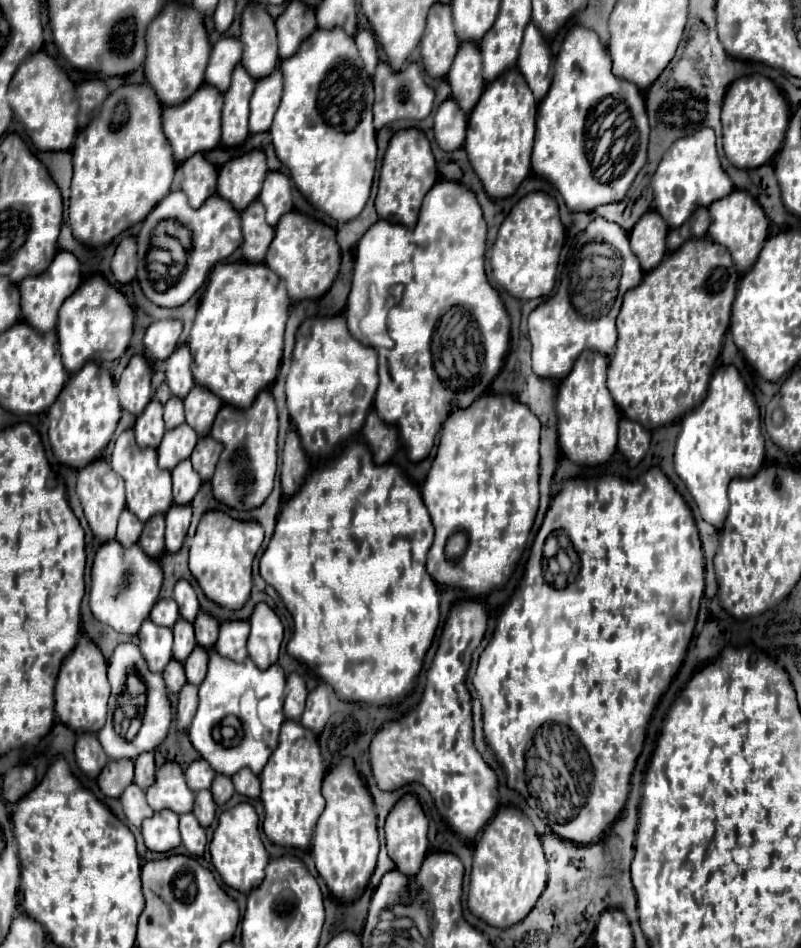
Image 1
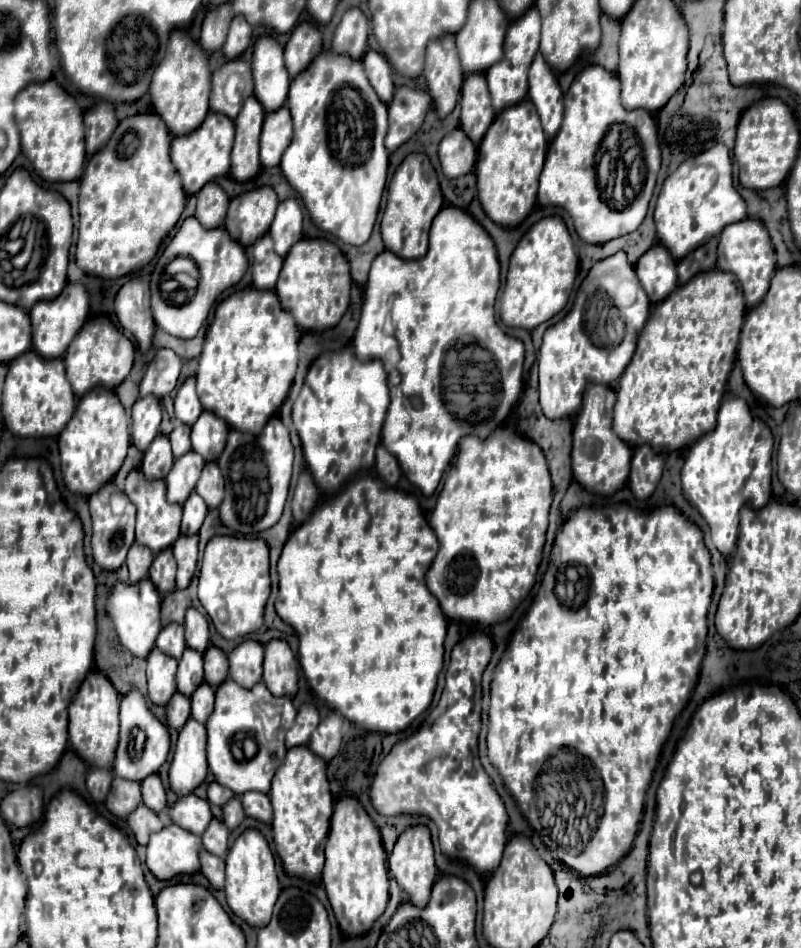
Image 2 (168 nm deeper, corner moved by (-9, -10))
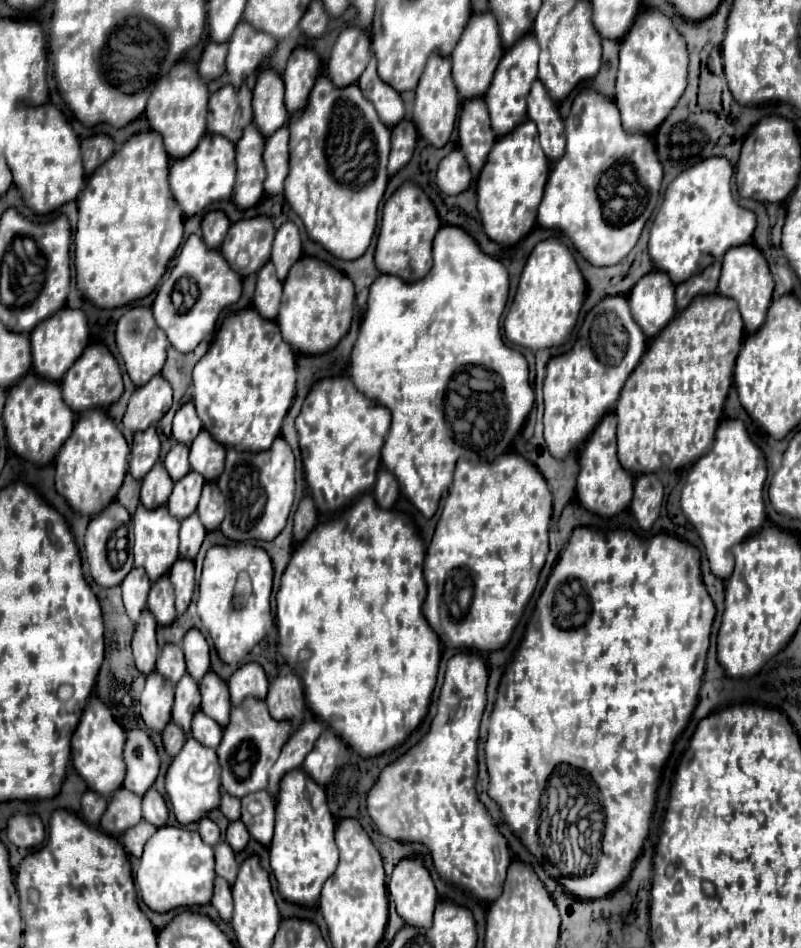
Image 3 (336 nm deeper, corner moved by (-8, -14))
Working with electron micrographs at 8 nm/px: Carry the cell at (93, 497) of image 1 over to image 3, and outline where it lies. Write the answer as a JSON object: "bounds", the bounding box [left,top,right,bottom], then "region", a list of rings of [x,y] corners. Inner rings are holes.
{"bounds":[85,500,133,586],"region":[[[113,500],[109,506],[105,506],[99,514],[95,514],[91,518],[87,534],[85,534],[85,554],[87,554],[89,572],[91,572],[93,580],[99,586],[117,586],[117,584],[121,584],[121,580],[133,568],[131,548],[133,548],[131,514],[117,500]]]}

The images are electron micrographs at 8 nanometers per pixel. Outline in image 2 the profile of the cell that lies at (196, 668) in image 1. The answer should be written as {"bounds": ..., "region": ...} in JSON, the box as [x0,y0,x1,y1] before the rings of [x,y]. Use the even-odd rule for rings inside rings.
{"bounds":[192,682,214,724],"region":[[[206,682],[192,694],[192,718],[198,720],[200,724],[208,722],[208,716],[212,714],[212,704],[214,704],[214,688],[208,686]]]}

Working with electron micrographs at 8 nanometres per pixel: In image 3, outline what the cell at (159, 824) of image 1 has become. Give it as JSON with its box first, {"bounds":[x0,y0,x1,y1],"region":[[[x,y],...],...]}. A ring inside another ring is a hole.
{"bounds":[135,826,213,912],"region":[[[161,826],[145,844],[141,866],[135,882],[145,904],[157,912],[167,912],[179,906],[197,906],[211,900],[213,892],[213,848],[203,844],[195,830]]]}

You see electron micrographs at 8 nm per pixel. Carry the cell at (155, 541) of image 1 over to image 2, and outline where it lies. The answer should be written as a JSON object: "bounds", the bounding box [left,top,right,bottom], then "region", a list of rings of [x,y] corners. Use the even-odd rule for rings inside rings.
{"bounds":[148,548,176,596],"region":[[[166,548],[164,552],[160,552],[160,554],[154,558],[154,562],[152,562],[152,566],[150,566],[148,578],[152,580],[154,588],[156,588],[162,596],[166,596],[166,594],[170,594],[170,592],[176,590],[174,576],[176,576],[176,560],[174,560],[174,556],[172,556],[172,550]]]}

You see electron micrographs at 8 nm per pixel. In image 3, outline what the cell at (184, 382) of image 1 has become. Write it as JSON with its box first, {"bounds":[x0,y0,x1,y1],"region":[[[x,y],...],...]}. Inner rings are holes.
{"bounds":[173,402,203,444],"region":[[[185,402],[173,418],[173,438],[177,442],[191,444],[191,440],[195,440],[195,436],[199,434],[201,428],[203,428],[203,424],[195,412],[195,404]]]}

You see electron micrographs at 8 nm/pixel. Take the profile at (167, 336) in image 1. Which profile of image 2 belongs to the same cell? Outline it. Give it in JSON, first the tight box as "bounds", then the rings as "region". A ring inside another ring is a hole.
{"bounds":[140,348,182,400],"region":[[[168,348],[158,350],[140,382],[140,396],[152,394],[158,400],[168,396],[176,388],[180,368],[182,368],[182,360],[172,350]]]}

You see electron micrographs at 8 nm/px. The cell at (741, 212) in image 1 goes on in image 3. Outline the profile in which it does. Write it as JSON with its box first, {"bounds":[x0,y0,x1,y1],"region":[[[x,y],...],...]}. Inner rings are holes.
{"bounds":[717,242,773,332],"region":[[[747,242],[741,246],[733,246],[725,252],[717,290],[719,290],[719,294],[731,296],[737,300],[747,332],[755,332],[763,324],[763,320],[767,316],[767,308],[773,300],[773,276],[769,272],[765,256],[761,254],[761,250],[755,244]]]}

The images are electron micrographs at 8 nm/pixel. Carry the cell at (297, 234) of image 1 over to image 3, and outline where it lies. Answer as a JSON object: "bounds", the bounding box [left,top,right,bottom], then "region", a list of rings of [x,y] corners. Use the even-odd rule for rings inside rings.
{"bounds":[277,256,353,354],"region":[[[303,256],[291,266],[283,282],[283,300],[279,306],[277,324],[283,338],[295,350],[303,354],[323,354],[347,334],[353,316],[353,300],[353,284],[343,272],[323,260]]]}

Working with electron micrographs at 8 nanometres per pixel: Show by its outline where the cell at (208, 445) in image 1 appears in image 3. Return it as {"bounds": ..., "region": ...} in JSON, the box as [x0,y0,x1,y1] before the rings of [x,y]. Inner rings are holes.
{"bounds":[197,482,225,530],"region":[[[205,482],[203,492],[201,492],[201,500],[197,506],[197,514],[203,520],[203,526],[207,530],[215,530],[223,522],[225,500],[223,500],[223,494],[219,492],[215,482]]]}

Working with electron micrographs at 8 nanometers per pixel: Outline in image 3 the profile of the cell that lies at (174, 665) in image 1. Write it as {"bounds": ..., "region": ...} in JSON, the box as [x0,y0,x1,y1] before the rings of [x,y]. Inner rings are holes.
{"bounds":[163,720,185,756],"region":[[[171,720],[171,722],[165,726],[165,730],[163,730],[165,750],[167,750],[171,756],[175,756],[175,752],[179,752],[179,748],[183,746],[183,740],[185,740],[183,728]]]}

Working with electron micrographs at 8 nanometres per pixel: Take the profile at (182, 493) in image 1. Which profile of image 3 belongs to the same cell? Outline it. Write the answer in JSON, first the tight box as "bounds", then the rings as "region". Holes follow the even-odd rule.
{"bounds":[179,512,207,560],"region":[[[197,512],[187,516],[181,522],[181,530],[179,530],[179,556],[193,560],[199,552],[199,546],[201,546],[205,534],[207,534],[207,530],[203,528]]]}

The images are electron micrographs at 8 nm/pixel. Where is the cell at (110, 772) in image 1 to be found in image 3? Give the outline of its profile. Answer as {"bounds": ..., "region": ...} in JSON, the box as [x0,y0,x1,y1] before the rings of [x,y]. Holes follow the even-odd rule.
{"bounds":[101,788,141,836],"region":[[[117,788],[109,798],[107,812],[101,818],[101,830],[109,836],[121,836],[127,828],[141,820],[141,796],[127,788]]]}

